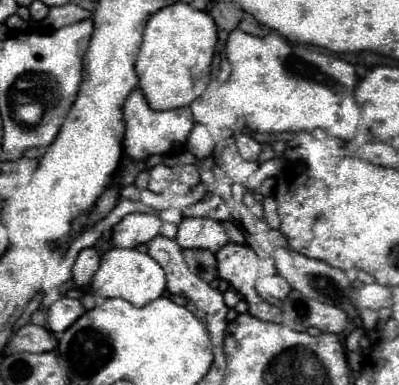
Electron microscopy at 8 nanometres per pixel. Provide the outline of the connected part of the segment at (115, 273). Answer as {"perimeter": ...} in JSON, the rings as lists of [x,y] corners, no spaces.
{"perimeter":[[[110,248],[102,256],[102,264],[92,278],[90,292],[104,298],[124,298],[134,306],[144,306],[164,294],[166,278],[162,266],[152,260],[148,254],[138,252],[136,248]]]}

